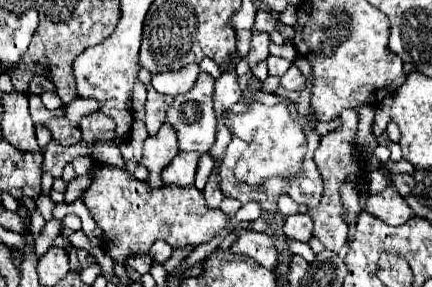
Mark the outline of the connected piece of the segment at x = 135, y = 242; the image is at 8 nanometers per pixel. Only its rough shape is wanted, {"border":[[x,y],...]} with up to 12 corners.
{"border":[[98,164],[82,198],[114,262],[212,240],[230,222],[194,186]]}

